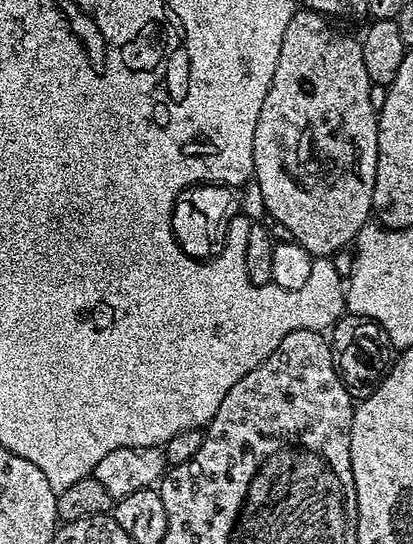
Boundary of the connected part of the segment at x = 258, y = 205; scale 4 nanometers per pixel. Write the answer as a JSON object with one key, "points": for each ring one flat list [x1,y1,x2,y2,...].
{"points":[[252,181,243,188,242,207,233,191,235,190,227,184,205,183,191,184,186,190,180,191,172,210,171,229,176,243,187,256,206,261,219,255,228,236,227,227,240,210,252,221,265,218,265,201,260,186]]}

